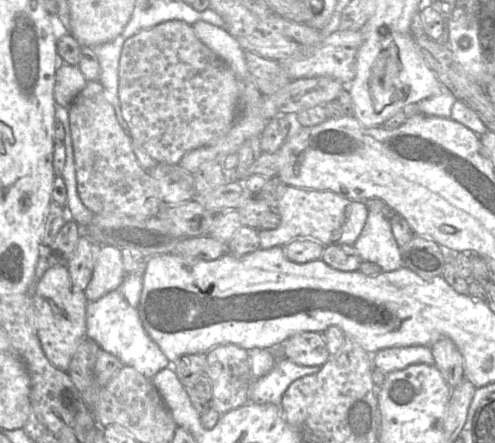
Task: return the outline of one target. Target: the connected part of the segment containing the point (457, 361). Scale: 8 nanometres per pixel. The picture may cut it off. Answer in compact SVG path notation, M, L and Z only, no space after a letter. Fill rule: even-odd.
M443 337L431 346L435 366L453 390L464 377L464 359L456 344L447 337Z

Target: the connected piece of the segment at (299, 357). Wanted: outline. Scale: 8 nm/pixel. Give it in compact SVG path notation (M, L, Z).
M320 332L295 334L282 347L284 357L301 366L324 365L331 357Z

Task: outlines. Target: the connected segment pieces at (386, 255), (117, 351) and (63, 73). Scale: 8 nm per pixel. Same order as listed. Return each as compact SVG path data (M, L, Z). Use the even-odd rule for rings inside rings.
M368 209L364 228L353 245L364 261L379 265L383 272L403 267L402 249L398 246L389 220L380 211Z
M127 273L122 284L114 291L102 298L91 301L86 311L86 337L95 341L101 349L116 356L124 366L133 367L145 377L152 379L156 374L168 367L170 360L161 351L159 346L149 337L145 331L139 311L139 301L143 288L143 274Z
M67 63L58 64L54 86L55 102L69 107L86 87L87 82L78 66Z

